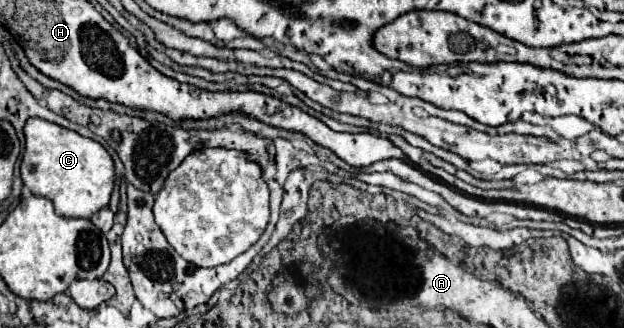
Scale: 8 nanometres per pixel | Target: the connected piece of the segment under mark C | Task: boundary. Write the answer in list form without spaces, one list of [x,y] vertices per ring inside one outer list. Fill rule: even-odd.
[[[31,117],[23,133],[25,153],[21,161],[21,179],[33,195],[51,199],[57,215],[71,219],[89,219],[109,205],[115,167],[103,145],[39,117]]]

